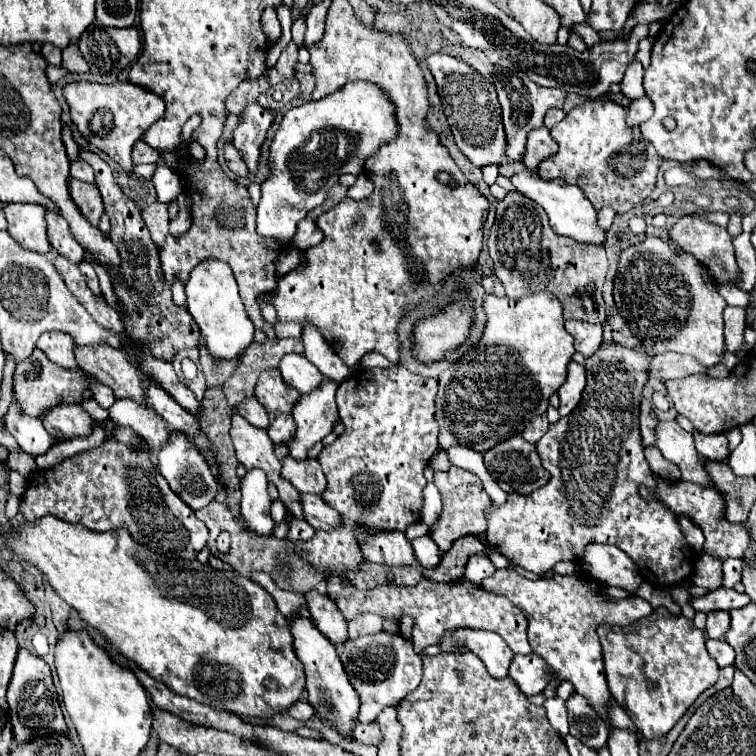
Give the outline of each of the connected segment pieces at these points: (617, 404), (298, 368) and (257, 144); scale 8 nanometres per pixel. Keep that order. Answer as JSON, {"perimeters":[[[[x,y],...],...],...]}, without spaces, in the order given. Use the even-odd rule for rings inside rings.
{"perimeters":[[[[608,342],[600,346],[590,358],[586,358],[584,368],[586,388],[580,404],[576,406],[576,410],[572,410],[572,414],[550,424],[548,432],[536,442],[542,466],[552,474],[550,482],[530,494],[508,494],[506,502],[500,506],[492,502],[492,506],[486,510],[488,542],[494,546],[496,552],[506,556],[510,564],[538,576],[550,572],[552,566],[562,560],[580,564],[580,554],[584,552],[584,546],[588,546],[588,542],[614,544],[636,562],[646,582],[670,588],[690,578],[694,552],[688,546],[674,512],[656,498],[644,500],[638,494],[638,484],[628,478],[630,460],[640,460],[640,484],[646,484],[650,492],[656,492],[656,478],[650,468],[646,470],[648,462],[644,458],[644,446],[638,426],[642,390],[650,374],[650,356],[644,350],[634,350],[618,342]]],[[[288,354],[280,362],[280,372],[288,386],[294,386],[300,394],[312,392],[324,380],[322,372],[304,356],[304,354]]],[[[258,102],[248,104],[240,114],[240,122],[234,130],[232,142],[240,150],[250,172],[256,172],[256,160],[260,156],[260,148],[272,120],[274,120],[272,110],[262,108]]]]}

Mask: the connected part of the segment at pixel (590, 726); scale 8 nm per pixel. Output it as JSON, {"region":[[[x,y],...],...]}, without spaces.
{"region":[[[574,694],[566,704],[570,734],[594,750],[602,748],[606,744],[606,722],[592,704],[580,694]]]}

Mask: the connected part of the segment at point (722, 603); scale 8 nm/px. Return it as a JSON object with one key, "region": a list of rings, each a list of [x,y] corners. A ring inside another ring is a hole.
{"region":[[[718,588],[712,590],[710,594],[702,596],[702,598],[694,598],[692,606],[694,610],[702,610],[702,612],[714,612],[714,610],[732,610],[732,608],[742,608],[746,604],[750,604],[752,600],[748,598],[748,594],[740,594],[736,590],[726,590],[726,588]]]}

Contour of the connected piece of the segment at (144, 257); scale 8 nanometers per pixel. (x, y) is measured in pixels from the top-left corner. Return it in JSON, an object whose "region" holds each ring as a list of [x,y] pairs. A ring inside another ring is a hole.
{"region":[[[78,148],[78,156],[82,160],[86,160],[88,164],[92,164],[92,168],[96,172],[96,186],[102,194],[104,208],[110,216],[108,238],[114,242],[114,246],[120,254],[120,266],[116,268],[116,272],[112,272],[112,276],[116,276],[116,278],[112,278],[112,286],[114,286],[114,296],[116,296],[118,304],[124,308],[126,332],[138,340],[148,342],[150,344],[148,348],[154,354],[154,358],[164,360],[164,362],[172,362],[172,358],[180,350],[200,346],[200,342],[202,342],[200,328],[194,322],[194,318],[188,314],[186,308],[174,304],[170,286],[164,280],[162,264],[158,258],[160,250],[152,242],[150,232],[140,216],[140,210],[136,208],[136,204],[116,184],[112,168],[104,162],[104,158],[100,154],[96,154],[92,150]],[[118,280],[122,280],[124,284],[116,284]]]}

